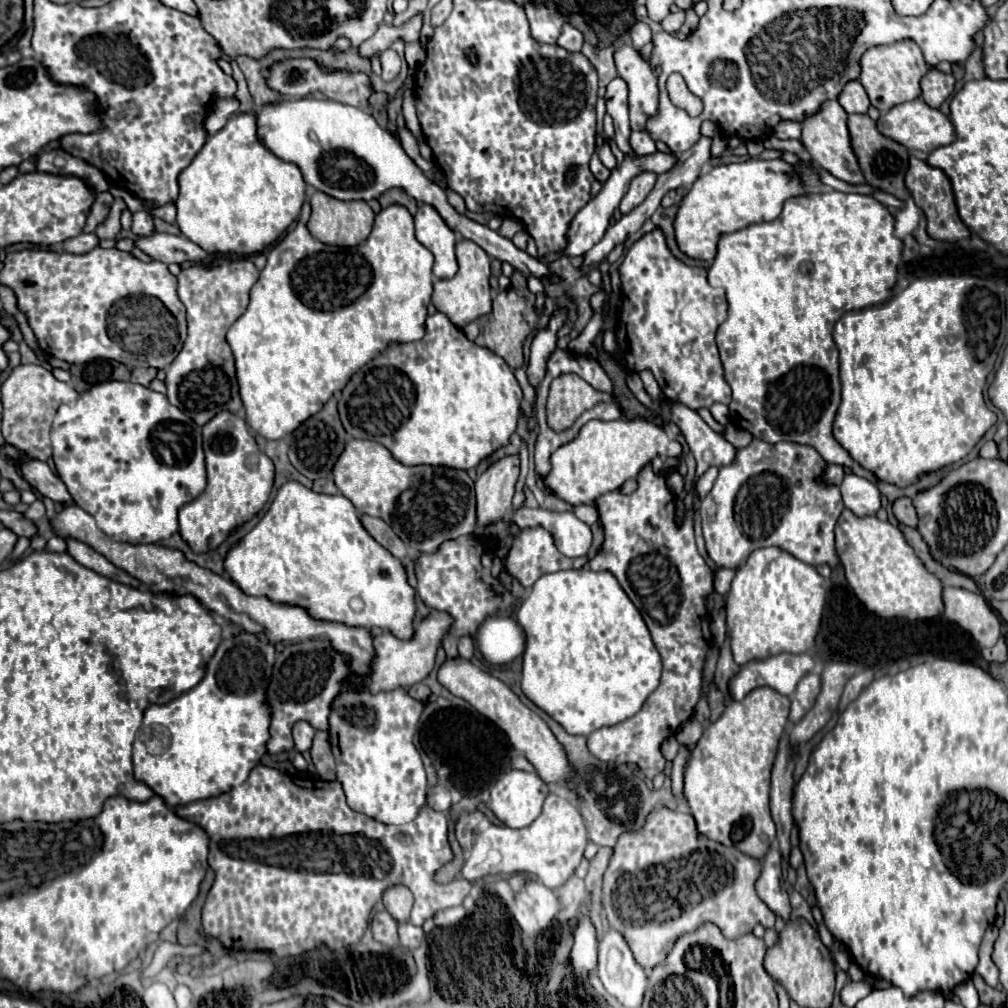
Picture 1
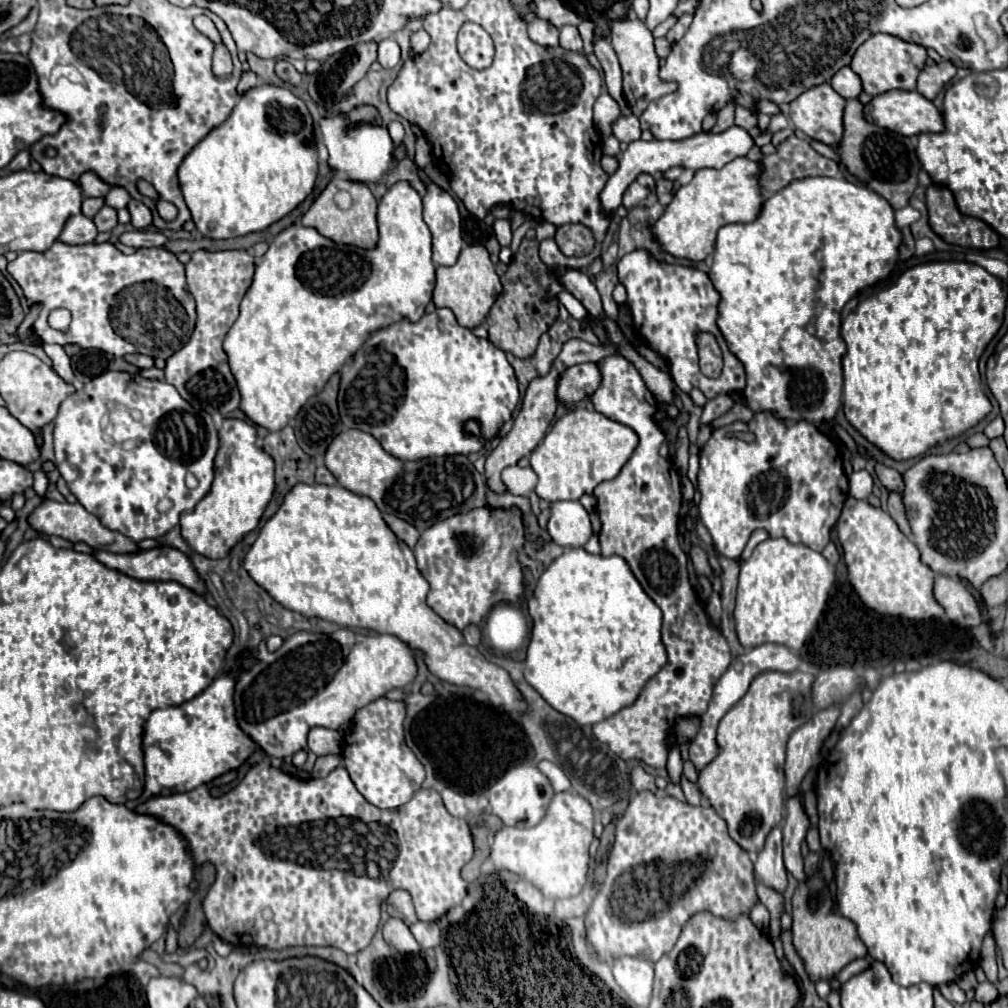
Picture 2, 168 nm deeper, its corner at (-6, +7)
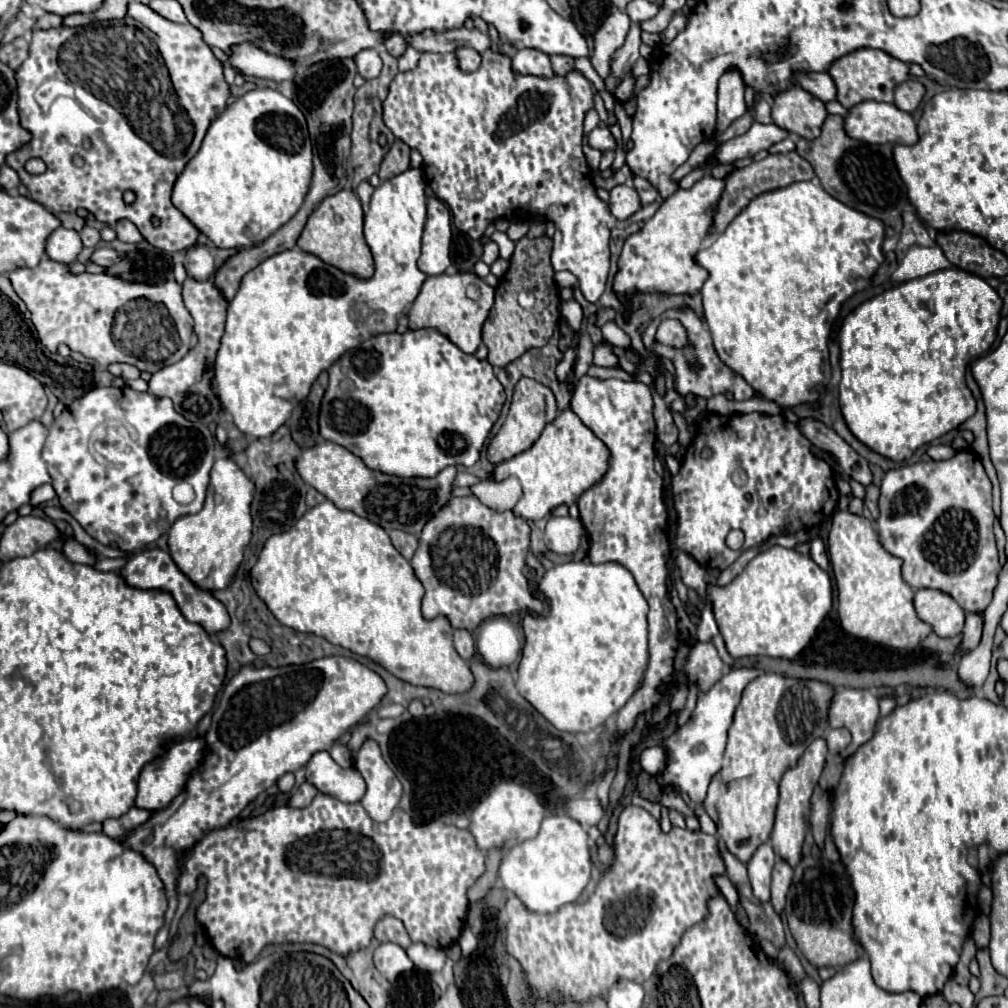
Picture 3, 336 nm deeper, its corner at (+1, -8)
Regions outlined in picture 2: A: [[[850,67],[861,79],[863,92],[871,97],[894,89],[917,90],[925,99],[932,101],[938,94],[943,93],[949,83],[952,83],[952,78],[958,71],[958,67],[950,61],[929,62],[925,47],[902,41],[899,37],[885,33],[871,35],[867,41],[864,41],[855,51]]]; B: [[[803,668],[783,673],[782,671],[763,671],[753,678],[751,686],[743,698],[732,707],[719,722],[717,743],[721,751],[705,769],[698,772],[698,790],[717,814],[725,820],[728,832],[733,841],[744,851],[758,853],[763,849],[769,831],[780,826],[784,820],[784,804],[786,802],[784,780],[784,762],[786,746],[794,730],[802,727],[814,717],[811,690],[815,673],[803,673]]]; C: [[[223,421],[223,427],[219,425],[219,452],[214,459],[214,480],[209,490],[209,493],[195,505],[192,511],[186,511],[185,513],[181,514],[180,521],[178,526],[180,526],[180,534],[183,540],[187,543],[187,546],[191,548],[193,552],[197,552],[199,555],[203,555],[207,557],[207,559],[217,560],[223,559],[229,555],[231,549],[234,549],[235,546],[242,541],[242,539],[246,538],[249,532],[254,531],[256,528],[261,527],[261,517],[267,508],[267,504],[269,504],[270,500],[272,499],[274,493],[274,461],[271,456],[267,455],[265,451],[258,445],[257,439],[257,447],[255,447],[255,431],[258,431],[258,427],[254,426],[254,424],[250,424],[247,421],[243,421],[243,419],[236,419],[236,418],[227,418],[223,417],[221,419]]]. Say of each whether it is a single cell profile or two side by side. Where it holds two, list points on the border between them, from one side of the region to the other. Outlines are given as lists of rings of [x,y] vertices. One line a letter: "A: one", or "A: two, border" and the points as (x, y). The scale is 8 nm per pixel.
A: two, border (929, 62), (916, 76), (916, 89)
B: one
C: one

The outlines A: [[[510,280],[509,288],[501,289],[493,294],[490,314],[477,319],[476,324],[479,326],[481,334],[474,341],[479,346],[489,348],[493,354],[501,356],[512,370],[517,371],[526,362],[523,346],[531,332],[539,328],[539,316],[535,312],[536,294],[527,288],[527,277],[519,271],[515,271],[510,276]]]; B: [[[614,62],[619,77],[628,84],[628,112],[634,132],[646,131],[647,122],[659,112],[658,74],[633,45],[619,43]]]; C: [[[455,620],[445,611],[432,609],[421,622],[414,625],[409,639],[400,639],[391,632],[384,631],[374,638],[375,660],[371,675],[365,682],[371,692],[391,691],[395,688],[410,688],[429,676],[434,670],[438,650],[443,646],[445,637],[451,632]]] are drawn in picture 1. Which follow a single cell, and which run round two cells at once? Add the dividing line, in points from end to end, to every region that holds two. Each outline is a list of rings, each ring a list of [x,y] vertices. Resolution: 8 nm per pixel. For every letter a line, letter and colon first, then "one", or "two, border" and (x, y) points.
A: one
B: one
C: one

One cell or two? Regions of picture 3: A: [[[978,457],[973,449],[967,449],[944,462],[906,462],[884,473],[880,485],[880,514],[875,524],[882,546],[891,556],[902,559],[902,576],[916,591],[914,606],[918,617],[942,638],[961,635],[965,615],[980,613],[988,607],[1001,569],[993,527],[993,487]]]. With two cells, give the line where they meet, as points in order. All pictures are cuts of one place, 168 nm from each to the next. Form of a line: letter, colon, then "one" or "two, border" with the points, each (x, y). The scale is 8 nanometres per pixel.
A: two, border (916, 591), (923, 587), (941, 590), (947, 593), (966, 613)

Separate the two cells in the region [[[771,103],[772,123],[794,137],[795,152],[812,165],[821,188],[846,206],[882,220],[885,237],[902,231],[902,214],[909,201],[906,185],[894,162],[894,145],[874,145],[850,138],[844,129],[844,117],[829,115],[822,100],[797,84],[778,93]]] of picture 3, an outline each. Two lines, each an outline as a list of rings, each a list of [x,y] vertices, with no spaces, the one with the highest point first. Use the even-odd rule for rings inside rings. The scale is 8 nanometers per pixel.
[[[795,84],[771,99],[772,123],[787,130],[794,138],[815,140],[828,118],[825,103]]]
[[[828,115],[820,136],[815,140],[794,139],[795,152],[809,161],[814,168],[818,184],[830,196],[844,202],[850,208],[882,220],[885,237],[894,236],[902,231],[902,214],[908,208],[909,201],[906,185],[894,162],[894,145],[874,145],[850,138],[844,129],[844,117],[841,115]]]

